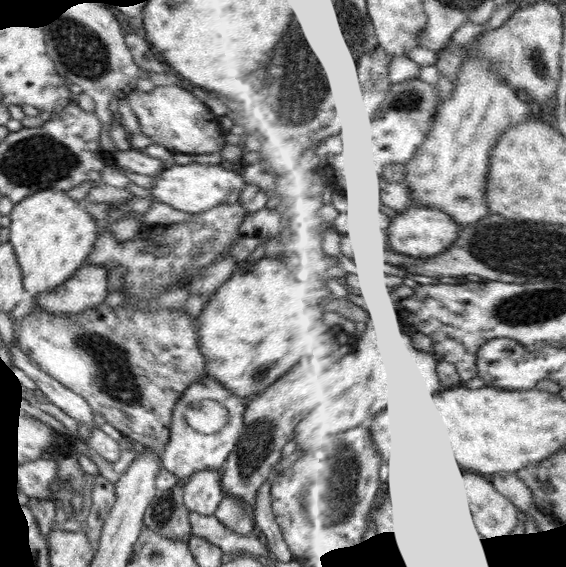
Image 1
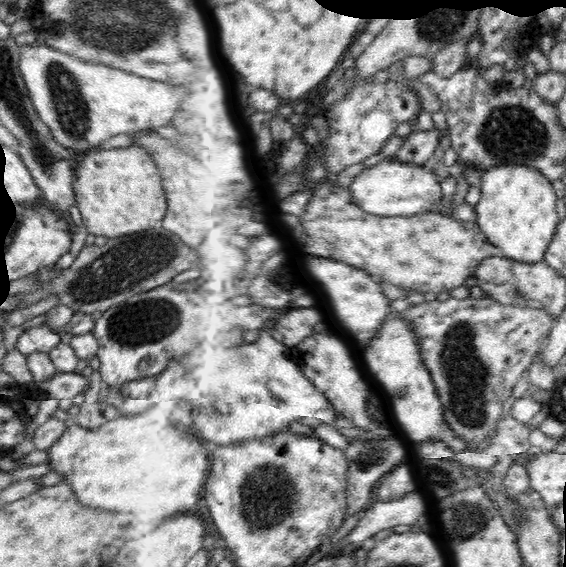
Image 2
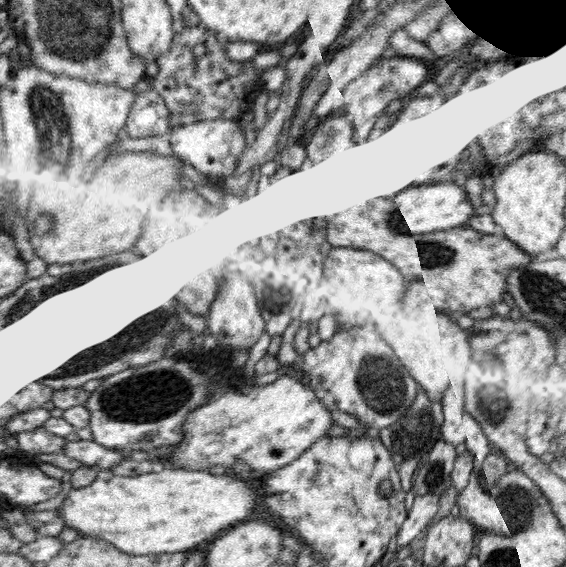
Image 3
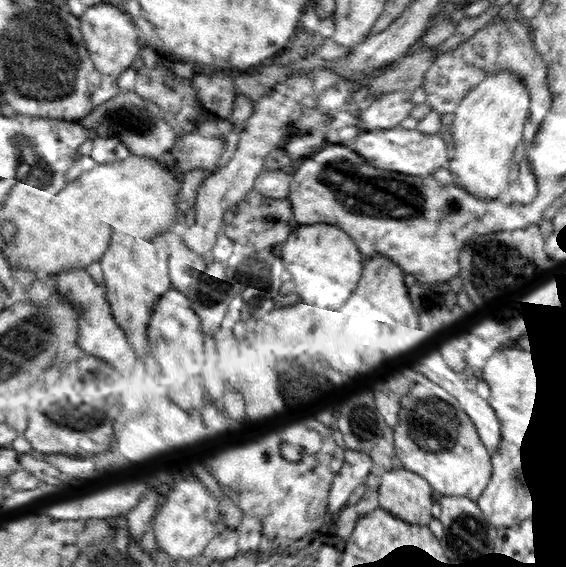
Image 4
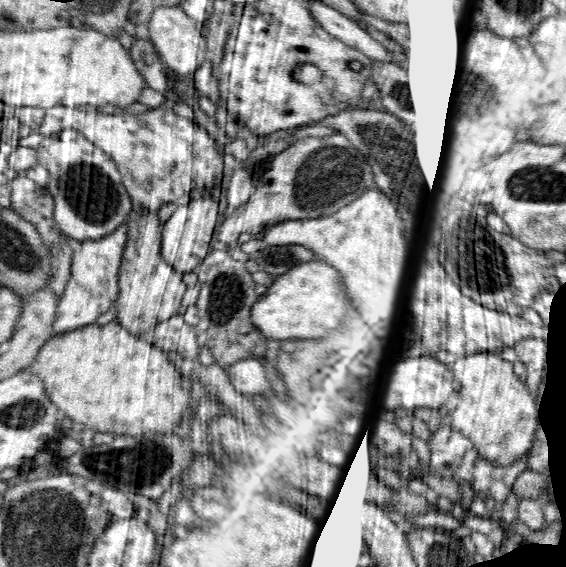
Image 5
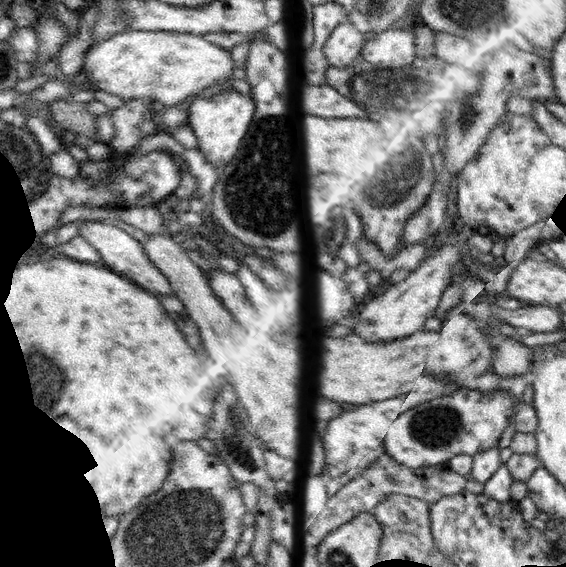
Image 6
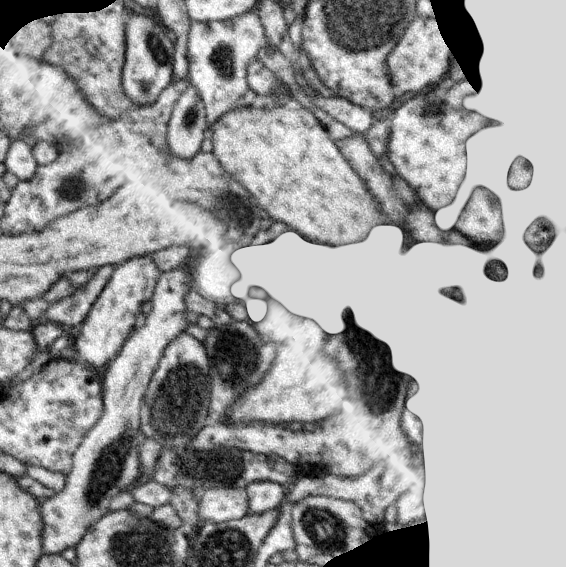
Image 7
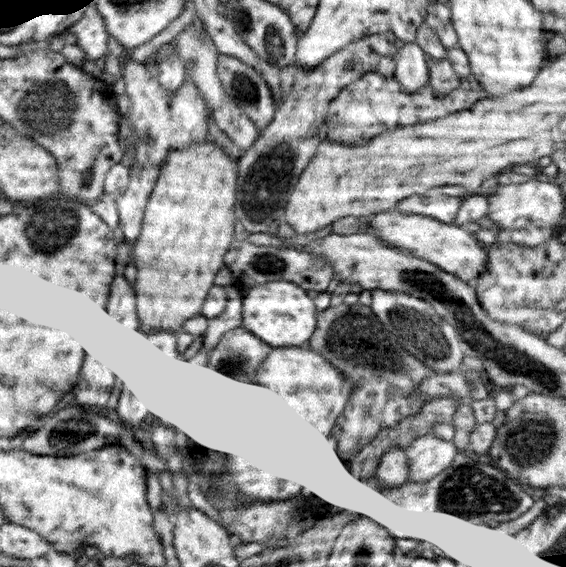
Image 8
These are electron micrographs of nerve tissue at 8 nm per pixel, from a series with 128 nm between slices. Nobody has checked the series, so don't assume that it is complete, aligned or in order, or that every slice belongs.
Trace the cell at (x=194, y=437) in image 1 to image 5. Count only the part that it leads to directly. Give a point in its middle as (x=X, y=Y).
(x=362, y=239)

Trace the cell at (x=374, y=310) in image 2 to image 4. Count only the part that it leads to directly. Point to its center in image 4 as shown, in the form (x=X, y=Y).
(x=326, y=267)

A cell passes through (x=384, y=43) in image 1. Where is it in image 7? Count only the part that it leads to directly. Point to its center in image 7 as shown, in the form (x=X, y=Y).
(x=422, y=56)

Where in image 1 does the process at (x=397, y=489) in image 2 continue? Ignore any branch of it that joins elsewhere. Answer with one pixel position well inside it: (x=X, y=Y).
(x=228, y=511)

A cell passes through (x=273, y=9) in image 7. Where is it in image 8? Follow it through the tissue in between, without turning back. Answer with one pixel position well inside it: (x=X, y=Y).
(x=162, y=122)

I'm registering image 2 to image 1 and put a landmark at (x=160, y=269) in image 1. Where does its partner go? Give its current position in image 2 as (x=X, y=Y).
(x=422, y=262)

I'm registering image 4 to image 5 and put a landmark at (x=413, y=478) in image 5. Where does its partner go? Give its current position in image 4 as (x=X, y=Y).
(x=404, y=65)

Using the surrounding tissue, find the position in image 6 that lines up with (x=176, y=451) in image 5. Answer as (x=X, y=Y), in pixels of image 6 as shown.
(x=231, y=391)

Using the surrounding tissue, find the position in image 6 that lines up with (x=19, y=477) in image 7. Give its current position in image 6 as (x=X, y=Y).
(x=557, y=125)

